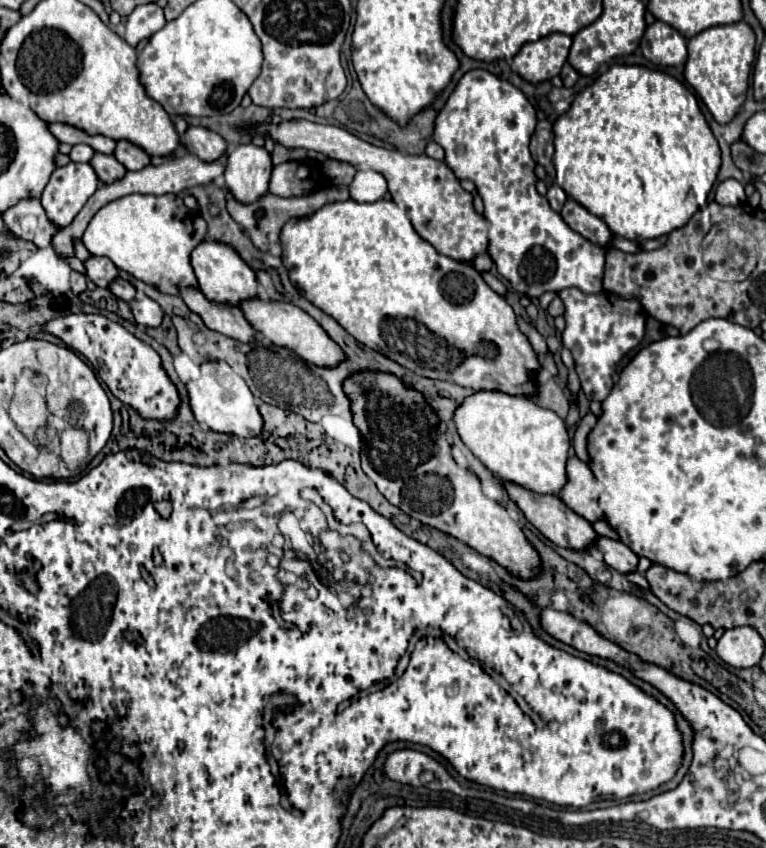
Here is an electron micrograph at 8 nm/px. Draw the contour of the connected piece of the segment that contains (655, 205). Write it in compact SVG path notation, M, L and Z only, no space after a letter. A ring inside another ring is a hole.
M612 64L602 76L598 76L594 80L594 84L584 88L574 98L570 110L566 114L562 114L554 122L554 148L556 148L556 152L554 152L555 183L560 184L564 188L564 192L570 198L574 198L578 204L582 204L590 214L602 218L608 224L610 232L616 232L614 236L622 236L622 238L636 240L636 242L666 236L668 232L672 232L676 228L682 228L690 220L690 216L707 203L707 196L717 179L721 166L721 153L718 142L716 142L706 118L700 112L696 96L682 82L672 78L670 74L660 72L660 70L650 70L646 66Z

